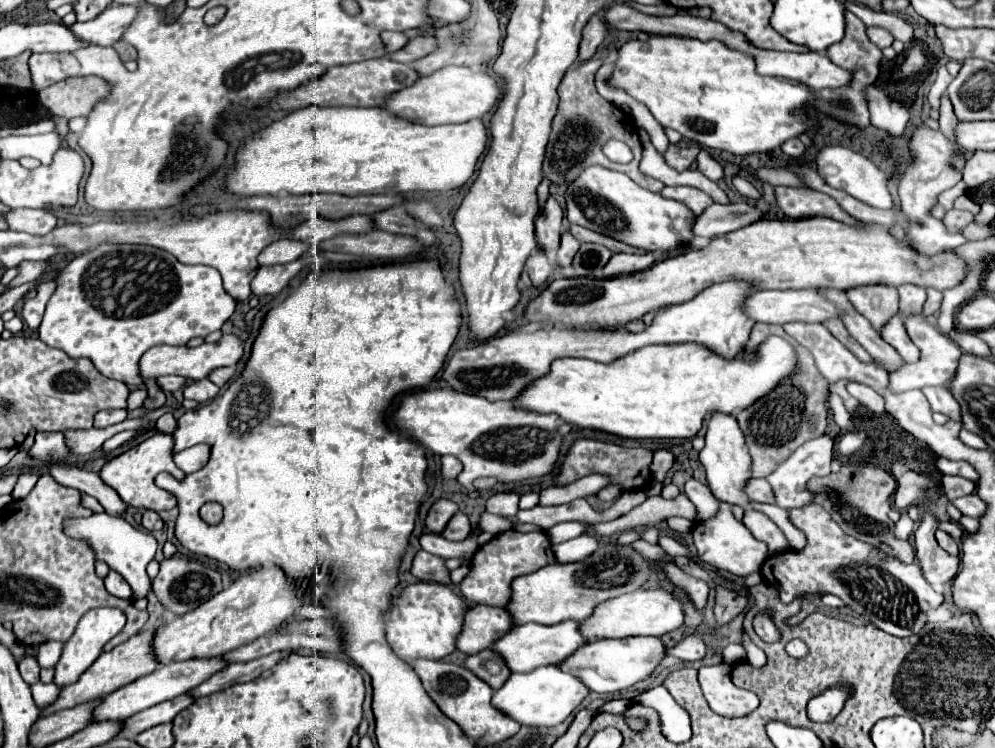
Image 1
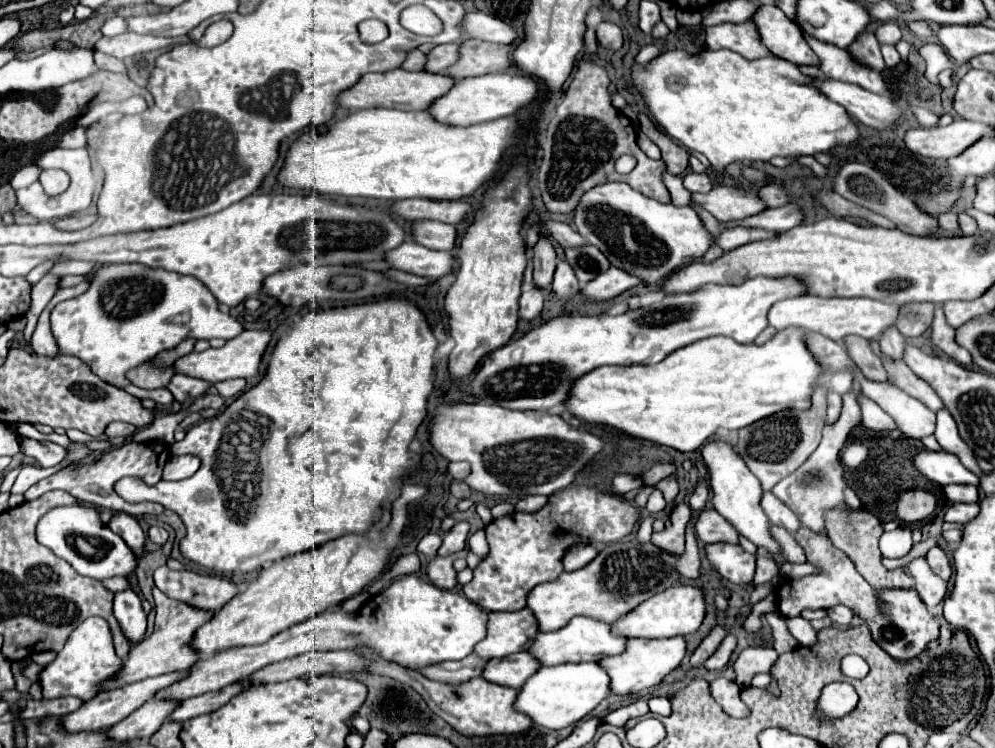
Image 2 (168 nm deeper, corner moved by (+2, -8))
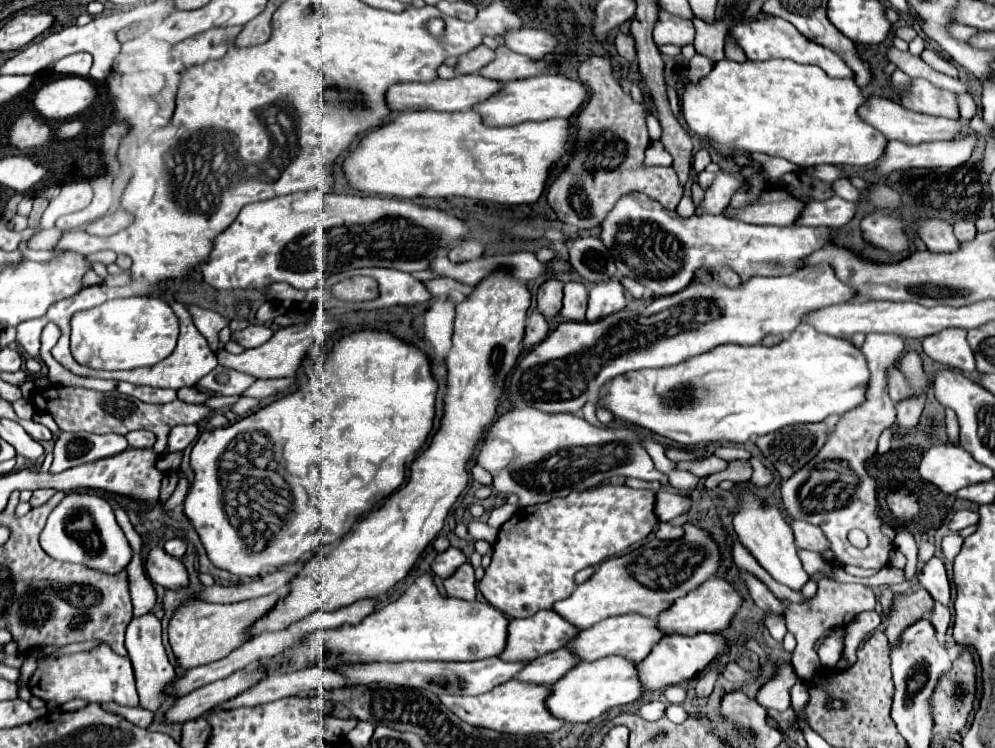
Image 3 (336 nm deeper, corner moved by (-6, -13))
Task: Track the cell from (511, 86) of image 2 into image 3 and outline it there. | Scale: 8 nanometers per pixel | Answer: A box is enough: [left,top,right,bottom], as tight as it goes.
[474,75,588,127]

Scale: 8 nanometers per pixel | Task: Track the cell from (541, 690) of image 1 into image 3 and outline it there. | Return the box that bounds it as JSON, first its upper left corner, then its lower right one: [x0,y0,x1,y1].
[546,655,644,723]

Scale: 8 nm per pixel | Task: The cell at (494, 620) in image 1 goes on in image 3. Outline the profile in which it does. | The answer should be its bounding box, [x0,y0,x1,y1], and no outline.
[500,611,580,661]

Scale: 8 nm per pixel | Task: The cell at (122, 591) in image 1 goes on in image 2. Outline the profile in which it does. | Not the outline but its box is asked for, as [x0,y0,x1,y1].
[114,590,146,644]

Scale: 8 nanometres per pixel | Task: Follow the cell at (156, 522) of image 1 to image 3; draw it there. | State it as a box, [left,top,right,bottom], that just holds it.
[164,539,186,559]

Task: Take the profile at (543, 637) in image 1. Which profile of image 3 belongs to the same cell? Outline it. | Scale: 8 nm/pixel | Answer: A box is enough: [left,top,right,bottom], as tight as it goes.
[568,613,664,663]

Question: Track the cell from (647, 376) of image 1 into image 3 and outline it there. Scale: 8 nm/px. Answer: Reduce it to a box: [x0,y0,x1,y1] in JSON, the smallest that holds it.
[600,323,868,447]

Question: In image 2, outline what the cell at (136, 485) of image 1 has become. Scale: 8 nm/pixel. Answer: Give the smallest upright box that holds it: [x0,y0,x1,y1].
[25,442,170,516]

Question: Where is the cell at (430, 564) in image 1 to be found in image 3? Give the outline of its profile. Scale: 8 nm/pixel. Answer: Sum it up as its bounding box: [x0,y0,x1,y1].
[444,563,478,601]

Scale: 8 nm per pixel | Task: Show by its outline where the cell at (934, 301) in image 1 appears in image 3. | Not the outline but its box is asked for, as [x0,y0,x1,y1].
[924,329,976,373]

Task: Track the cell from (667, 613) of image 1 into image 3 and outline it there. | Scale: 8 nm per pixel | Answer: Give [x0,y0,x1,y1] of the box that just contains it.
[658,575,742,635]

